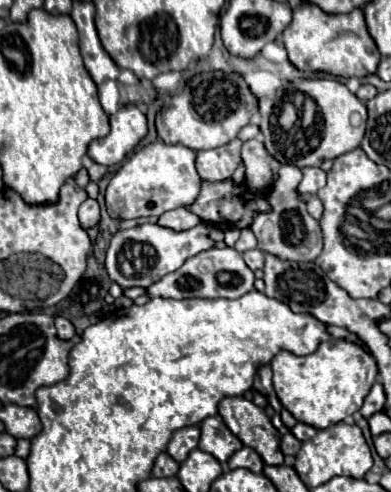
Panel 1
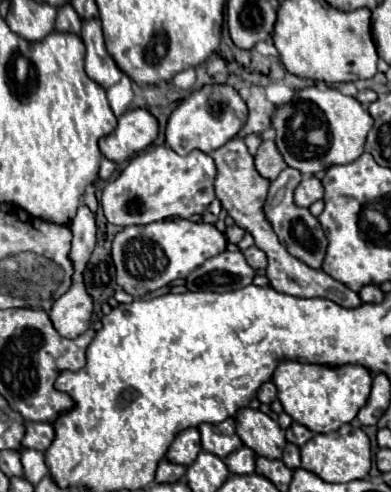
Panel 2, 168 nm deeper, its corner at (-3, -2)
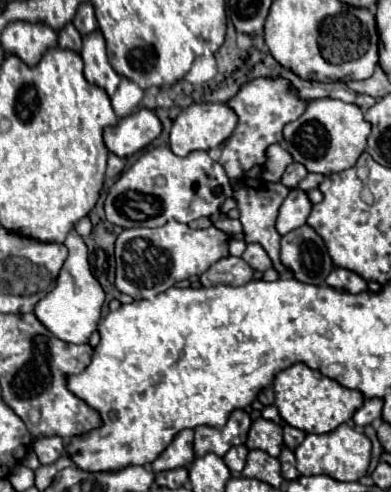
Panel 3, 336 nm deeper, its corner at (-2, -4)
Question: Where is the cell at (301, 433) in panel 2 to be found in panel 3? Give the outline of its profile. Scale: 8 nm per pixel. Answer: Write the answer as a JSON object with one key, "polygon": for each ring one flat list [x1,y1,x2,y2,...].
{"polygon":[[285,425,285,427,283,427,283,441,285,441,285,445,287,445,291,451,293,451,297,445,301,445,303,439,305,439,305,433,303,433,301,429,295,429,295,427,291,427,291,425]]}

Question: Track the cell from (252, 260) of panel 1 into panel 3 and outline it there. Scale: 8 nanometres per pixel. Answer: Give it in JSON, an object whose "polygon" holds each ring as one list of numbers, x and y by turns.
{"polygon":[[251,243,251,245,247,245,247,249,245,249,245,253,241,255,241,259,243,261,247,261,255,271,267,271,269,267,271,267,271,259,269,259,269,255,265,253,265,249,261,247,261,245,257,245,257,243]]}

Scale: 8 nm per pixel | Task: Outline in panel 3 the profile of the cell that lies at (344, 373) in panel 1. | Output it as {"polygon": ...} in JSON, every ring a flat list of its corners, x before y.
{"polygon":[[295,363,285,371,277,373,273,381,275,389,275,407,279,415,291,425,305,433,329,433,335,431,341,423,349,421,353,413,363,405,365,397,359,391,341,387,337,381,321,375,319,371,309,369,303,363]]}

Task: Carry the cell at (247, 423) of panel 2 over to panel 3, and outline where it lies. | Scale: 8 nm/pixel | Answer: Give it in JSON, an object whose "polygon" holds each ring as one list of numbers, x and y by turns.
{"polygon":[[259,417,259,419,255,419,251,423,245,445,249,449,261,449,261,451,269,453,271,457,279,457,279,453,283,449,281,427,277,423,273,423,273,421,267,421,267,419]]}

